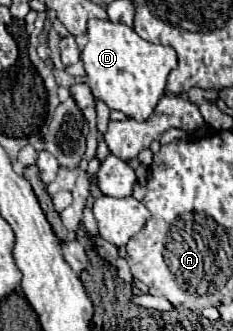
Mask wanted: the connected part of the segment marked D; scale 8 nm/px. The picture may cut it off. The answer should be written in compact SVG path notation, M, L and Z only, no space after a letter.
M91 20L87 24L87 38L89 42L81 52L81 62L93 96L129 118L147 120L165 94L169 72L177 66L175 50L171 46L147 42L133 28L111 20Z

